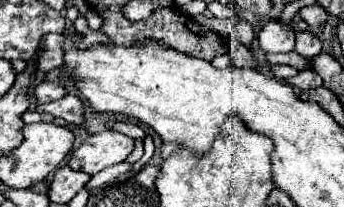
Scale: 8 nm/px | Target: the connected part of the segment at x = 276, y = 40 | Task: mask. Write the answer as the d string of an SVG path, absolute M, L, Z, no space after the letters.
M269 20L263 24L257 40L263 52L291 52L295 44L295 32L277 20Z

